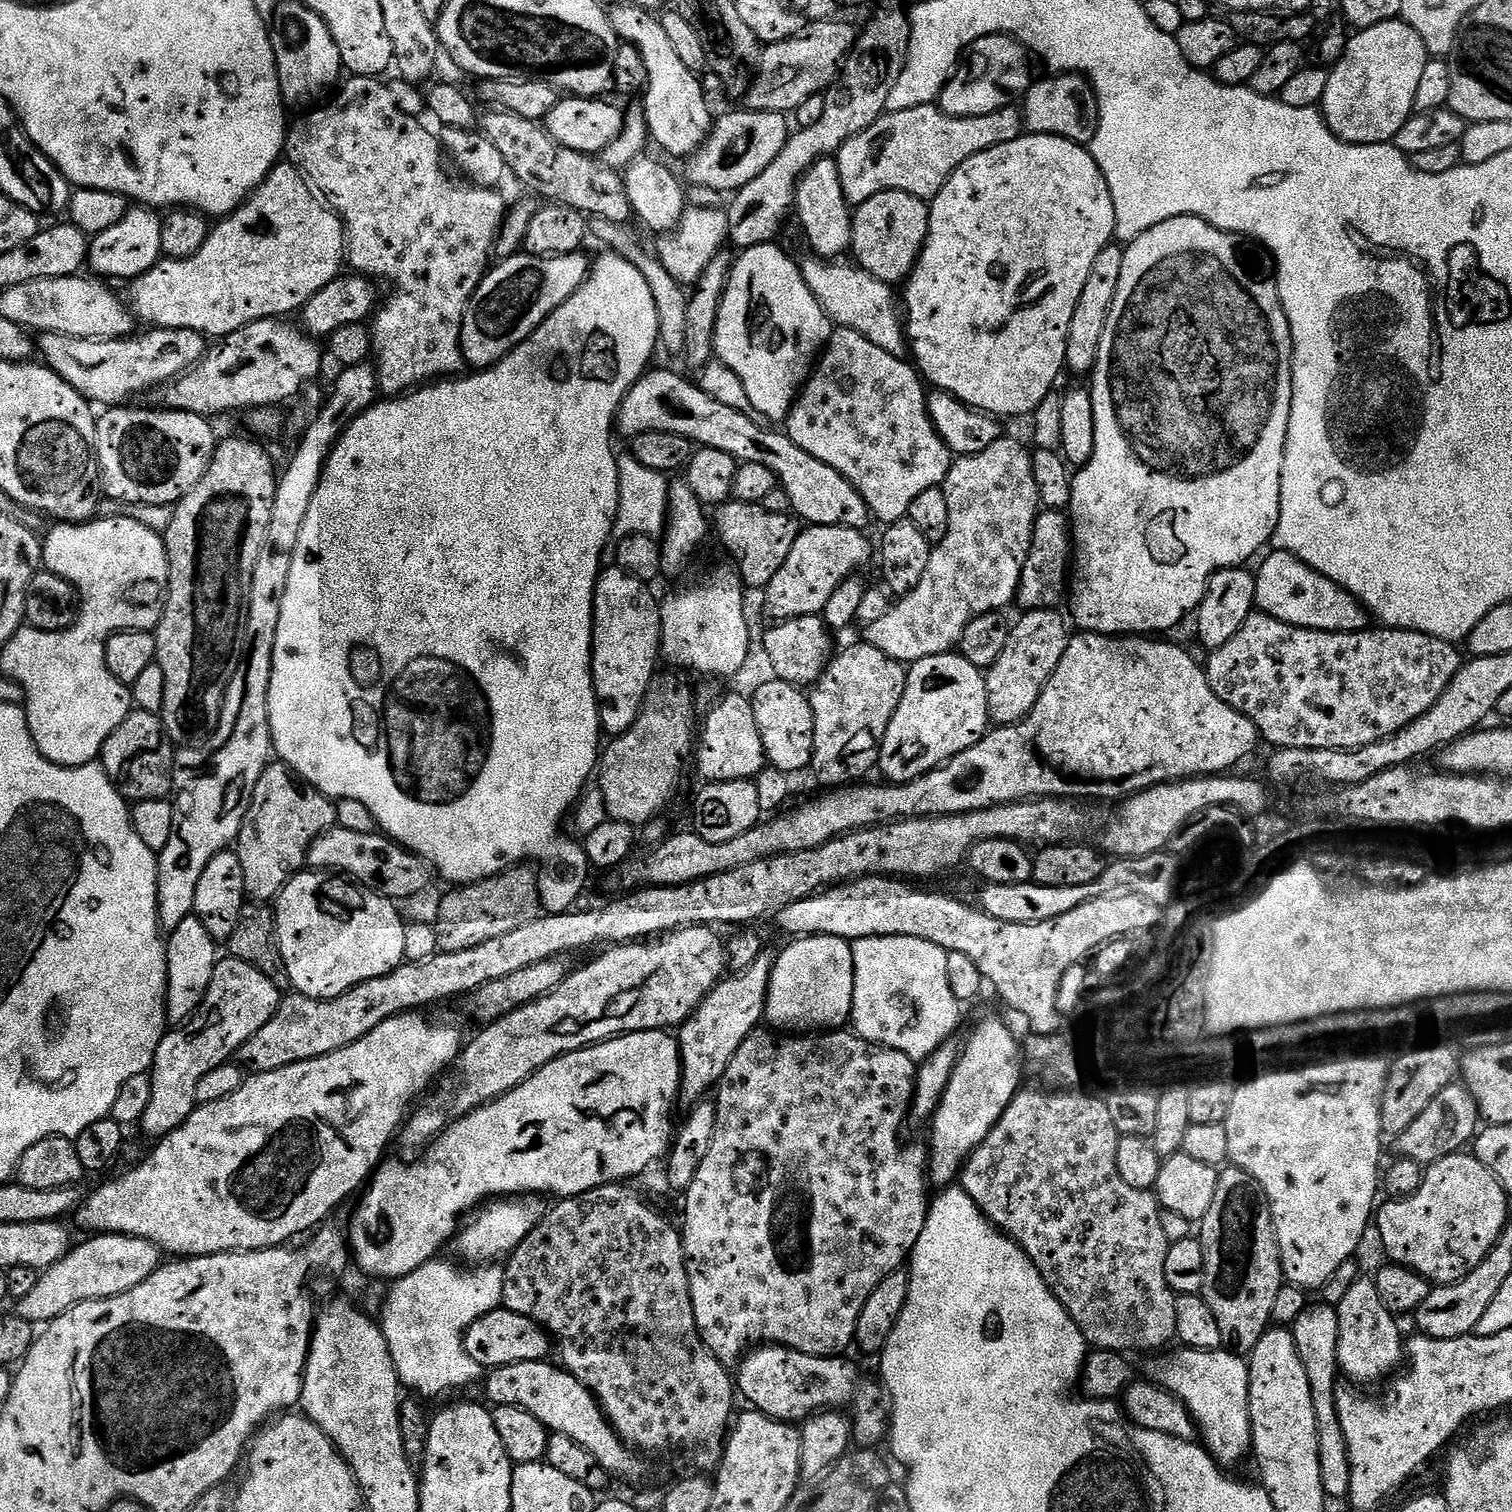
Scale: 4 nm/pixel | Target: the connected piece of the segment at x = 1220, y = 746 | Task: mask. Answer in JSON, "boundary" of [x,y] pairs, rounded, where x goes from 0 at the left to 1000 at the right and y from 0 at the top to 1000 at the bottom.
{"boundary":[[[712,417],[707,423],[705,433],[702,433],[702,438],[700,438],[694,451],[692,451],[684,470],[681,470],[681,472],[679,476],[675,476],[672,479],[657,481],[651,484],[651,487],[644,493],[636,496],[633,500],[630,500],[621,508],[615,509],[599,519],[587,519],[585,517],[574,519],[575,517],[569,517],[565,520],[556,520],[552,522],[546,523],[548,524],[546,526],[542,526],[540,529],[534,529],[530,534],[526,534],[524,537],[519,536],[513,541],[506,542],[505,544],[499,545],[496,549],[493,549],[493,552],[488,552],[488,554],[483,554],[483,557],[467,557],[467,554],[464,554],[459,549],[450,550],[448,553],[442,552],[431,562],[429,562],[431,563],[427,564],[427,566],[419,565],[413,569],[409,574],[407,575],[407,585],[410,587],[410,589],[418,589],[421,586],[445,587],[449,585],[466,582],[472,578],[480,578],[480,575],[488,575],[488,573],[496,573],[496,570],[501,570],[506,566],[518,566],[519,563],[538,562],[552,554],[559,553],[561,550],[568,550],[570,548],[580,548],[582,545],[589,545],[594,542],[606,542],[613,540],[635,540],[638,537],[646,537],[650,534],[656,534],[659,532],[671,532],[673,529],[685,529],[686,528],[726,526],[728,529],[739,528],[738,530],[740,530],[741,528],[745,528],[749,524],[755,524],[766,519],[784,516],[788,514],[803,513],[817,509],[815,507],[819,503],[824,502],[830,496],[831,492],[832,493],[832,485],[829,478],[827,478],[827,475],[819,472],[819,470],[811,467],[811,464],[808,464],[808,462],[806,462],[806,459],[803,459],[803,456],[800,456],[798,444],[794,440],[794,442],[791,440],[790,435],[784,429],[780,429],[778,426],[769,426],[767,423],[769,423],[757,422],[754,419],[728,419],[727,418]]]}

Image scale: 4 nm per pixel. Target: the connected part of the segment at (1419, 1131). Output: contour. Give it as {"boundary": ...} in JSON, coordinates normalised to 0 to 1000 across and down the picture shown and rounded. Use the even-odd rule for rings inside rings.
{"boundary":[[[961,716],[951,724],[951,726],[948,726],[948,729],[946,729],[946,731],[943,731],[943,734],[940,734],[940,737],[938,737],[938,739],[935,739],[935,742],[933,742],[933,745],[930,745],[930,747],[925,752],[925,764],[942,771],[950,770],[957,765],[962,765],[971,753],[972,756],[977,751],[976,741],[978,736],[976,725],[968,716]]]}

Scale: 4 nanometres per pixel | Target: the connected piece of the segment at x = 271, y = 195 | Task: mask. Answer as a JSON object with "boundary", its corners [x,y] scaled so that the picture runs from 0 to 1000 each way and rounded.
{"boundary":[[[183,108],[169,127],[144,148],[131,168],[122,172],[106,171],[99,180],[87,186],[83,198],[91,212],[96,212],[101,217],[125,217],[138,224],[151,222],[169,212],[198,207],[213,189],[226,182],[229,172],[228,146],[213,134],[206,122],[192,108]]]}

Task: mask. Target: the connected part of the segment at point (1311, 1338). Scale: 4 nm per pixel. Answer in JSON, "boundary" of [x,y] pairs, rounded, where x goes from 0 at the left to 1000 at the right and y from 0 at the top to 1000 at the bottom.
{"boundary":[[[868,861],[862,865],[853,880],[856,885],[859,898],[864,905],[866,913],[867,924],[869,928],[870,940],[872,944],[872,969],[874,970],[874,983],[879,991],[890,991],[893,983],[892,960],[888,949],[887,940],[885,940],[884,930],[884,911],[886,911],[884,901],[885,872],[882,863]]]}

